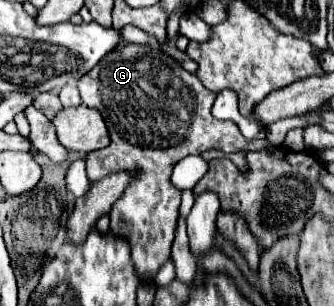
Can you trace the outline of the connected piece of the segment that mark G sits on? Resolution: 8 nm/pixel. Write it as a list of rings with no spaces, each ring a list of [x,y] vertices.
[[[156,43],[150,45],[120,45],[120,49],[114,49],[92,69],[92,73],[86,73],[78,81],[78,89],[82,95],[82,103],[98,109],[100,115],[106,121],[106,127],[110,131],[110,145],[92,151],[86,157],[86,171],[90,183],[100,181],[106,175],[112,173],[138,173],[136,181],[128,185],[128,191],[122,193],[122,197],[112,205],[110,211],[110,231],[124,237],[130,243],[130,253],[134,261],[136,275],[144,283],[154,283],[156,273],[168,261],[170,257],[170,247],[174,241],[174,231],[176,231],[176,221],[178,221],[178,207],[180,207],[180,189],[170,181],[174,165],[184,159],[186,155],[200,155],[202,151],[208,149],[220,149],[224,153],[250,153],[264,149],[266,153],[272,153],[272,149],[278,149],[278,145],[270,143],[268,139],[246,139],[238,125],[232,121],[218,121],[210,115],[210,107],[216,99],[214,93],[202,87],[196,75],[184,71],[170,55],[162,53]]]

